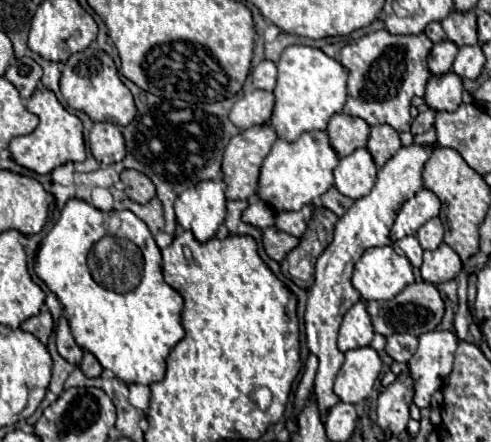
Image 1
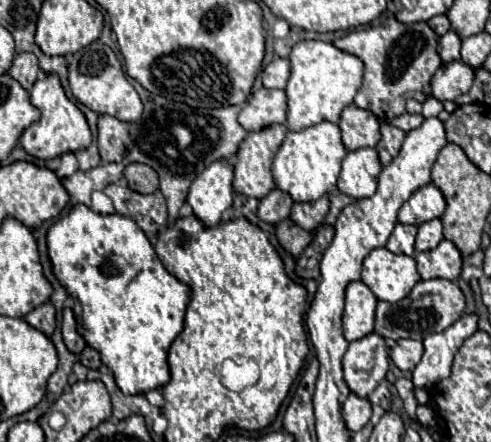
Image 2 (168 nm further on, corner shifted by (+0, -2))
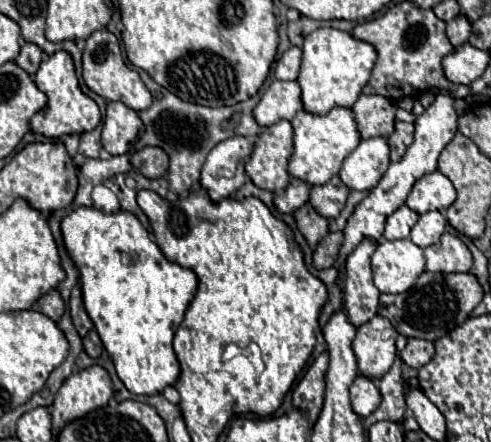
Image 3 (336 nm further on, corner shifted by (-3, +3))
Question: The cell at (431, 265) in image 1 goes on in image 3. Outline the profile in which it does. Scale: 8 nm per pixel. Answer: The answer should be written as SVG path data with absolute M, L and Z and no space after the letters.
M445 232L441 240L423 250L429 272L469 272L473 258L463 240Z

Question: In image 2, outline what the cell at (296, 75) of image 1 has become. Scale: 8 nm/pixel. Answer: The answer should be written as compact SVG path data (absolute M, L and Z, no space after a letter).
M300 41L292 47L288 57L292 61L292 75L286 85L288 95L288 129L300 131L322 121L340 121L340 113L354 101L364 77L364 63L352 55L336 49L324 41Z

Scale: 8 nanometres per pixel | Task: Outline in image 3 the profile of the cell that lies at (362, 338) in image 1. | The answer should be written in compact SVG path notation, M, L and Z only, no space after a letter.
M359 244L355 252L347 258L345 264L345 308L353 326L367 324L379 306L379 290L371 280L371 252L375 252L377 244Z

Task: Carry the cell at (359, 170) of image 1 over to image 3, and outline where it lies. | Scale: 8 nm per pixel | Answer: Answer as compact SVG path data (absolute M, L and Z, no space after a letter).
M385 138L361 140L345 158L339 172L343 184L351 190L373 190L389 166L389 144Z

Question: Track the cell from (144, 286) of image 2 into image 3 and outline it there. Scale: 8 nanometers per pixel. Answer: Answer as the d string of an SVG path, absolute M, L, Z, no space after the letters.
M79 206L61 220L61 234L65 250L81 278L85 310L91 316L121 382L131 394L157 394L163 392L165 386L173 386L179 376L179 362L171 342L175 330L183 322L189 302L197 292L197 276L183 266L169 262L131 212L119 210L105 214L93 206Z

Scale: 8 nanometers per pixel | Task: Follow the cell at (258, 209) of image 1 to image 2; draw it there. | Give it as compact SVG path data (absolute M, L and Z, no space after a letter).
M274 189L264 199L260 199L258 217L266 223L278 223L290 215L292 205L294 205L294 201L292 201L292 197L288 197L288 193Z

